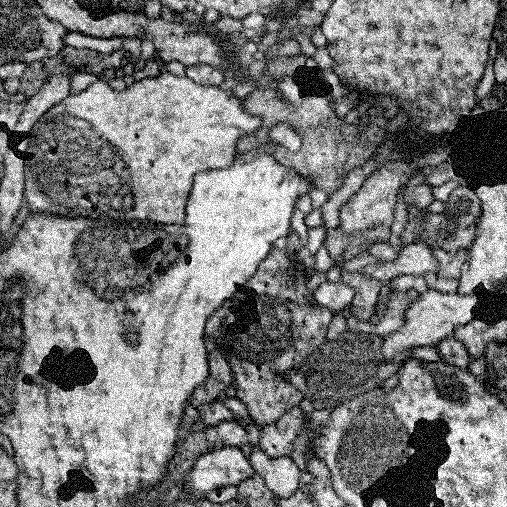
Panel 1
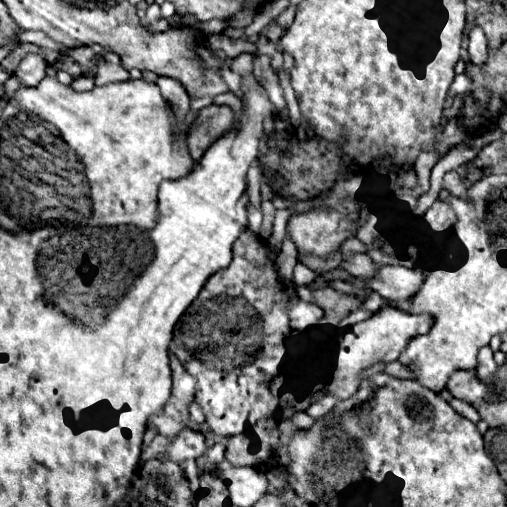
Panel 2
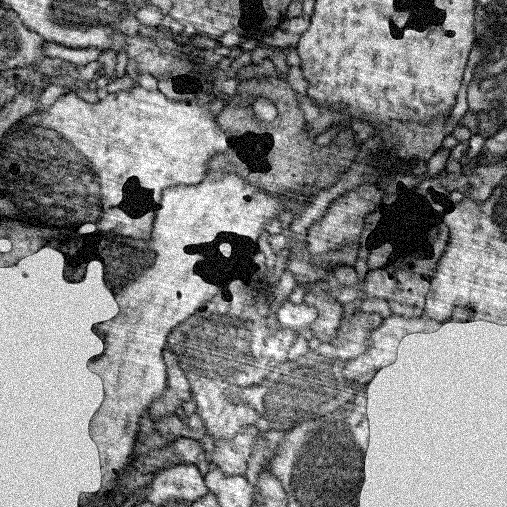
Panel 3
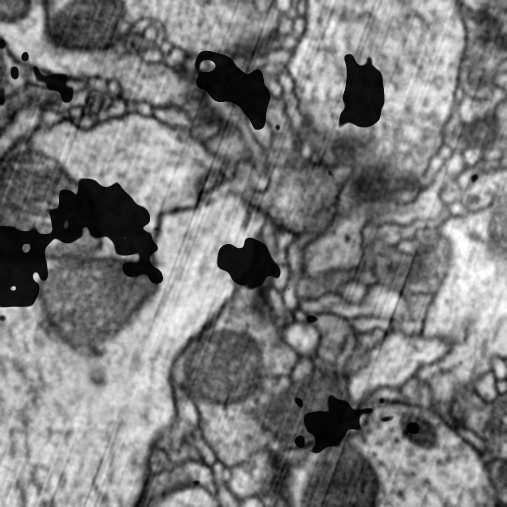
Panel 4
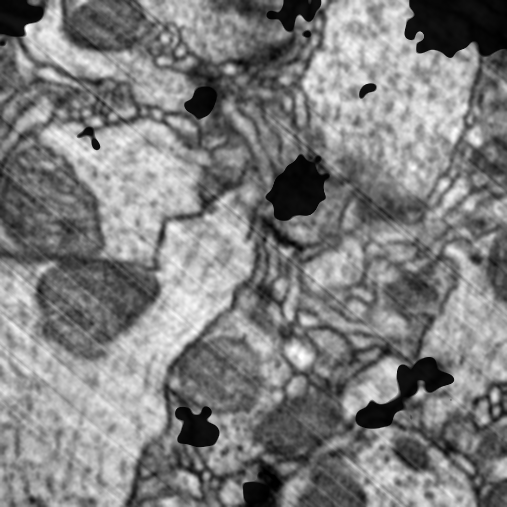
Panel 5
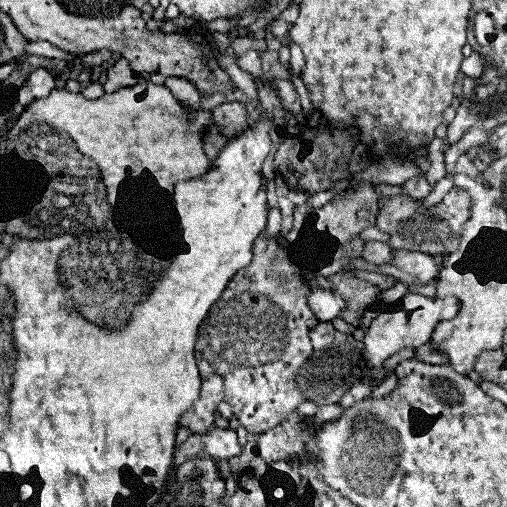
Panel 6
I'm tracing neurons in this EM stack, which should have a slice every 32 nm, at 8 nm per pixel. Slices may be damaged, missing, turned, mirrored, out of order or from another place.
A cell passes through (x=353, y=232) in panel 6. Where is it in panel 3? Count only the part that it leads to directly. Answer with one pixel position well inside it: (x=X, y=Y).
(x=343, y=225)

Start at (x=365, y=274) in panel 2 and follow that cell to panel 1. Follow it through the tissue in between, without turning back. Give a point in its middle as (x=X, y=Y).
(x=384, y=252)

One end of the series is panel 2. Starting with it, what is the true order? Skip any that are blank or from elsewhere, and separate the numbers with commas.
2, 6, 5, 4, 1, 3

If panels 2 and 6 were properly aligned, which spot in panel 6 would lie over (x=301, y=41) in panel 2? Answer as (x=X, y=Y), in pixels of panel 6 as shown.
(x=307, y=34)

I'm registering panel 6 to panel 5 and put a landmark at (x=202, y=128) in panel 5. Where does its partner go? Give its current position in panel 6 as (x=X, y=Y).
(x=201, y=87)

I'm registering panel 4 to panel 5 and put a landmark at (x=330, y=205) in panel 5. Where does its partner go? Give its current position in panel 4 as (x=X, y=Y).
(x=325, y=190)

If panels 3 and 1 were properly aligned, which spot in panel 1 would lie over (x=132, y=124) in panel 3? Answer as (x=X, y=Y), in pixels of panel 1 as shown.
(x=161, y=110)

